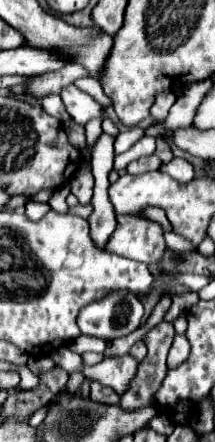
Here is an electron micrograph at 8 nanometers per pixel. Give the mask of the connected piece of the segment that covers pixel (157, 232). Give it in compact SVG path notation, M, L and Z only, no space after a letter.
M138 214L118 216L118 228L106 242L104 250L144 264L160 262L166 250L162 226L140 218Z

